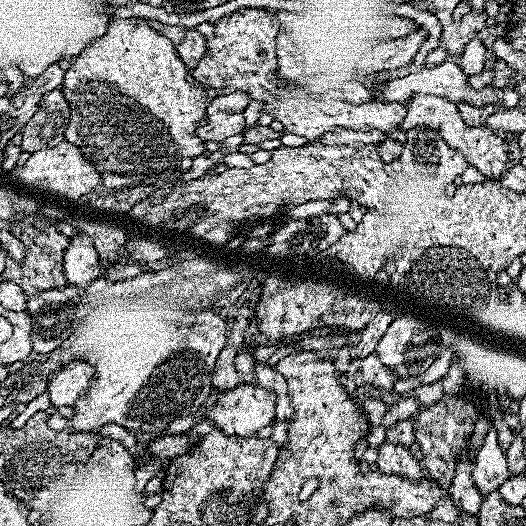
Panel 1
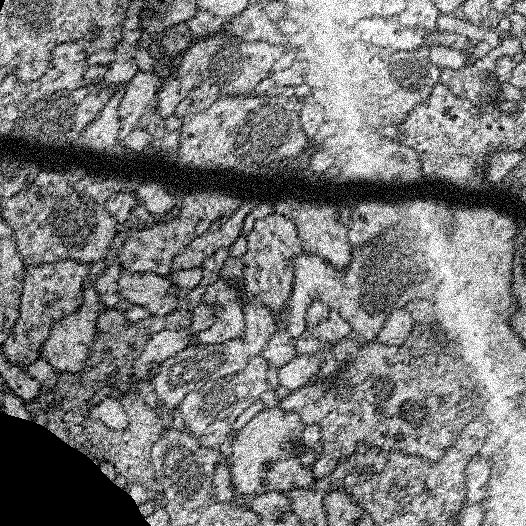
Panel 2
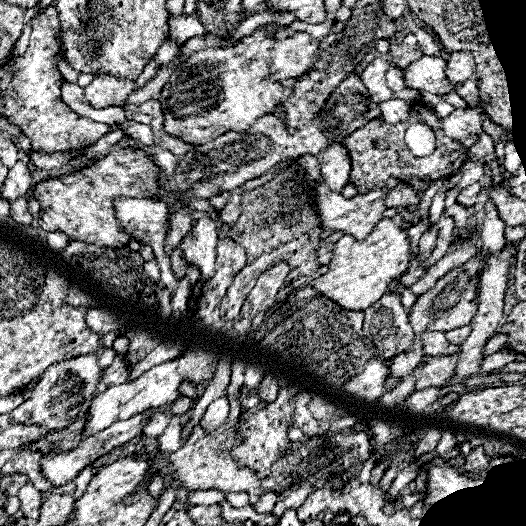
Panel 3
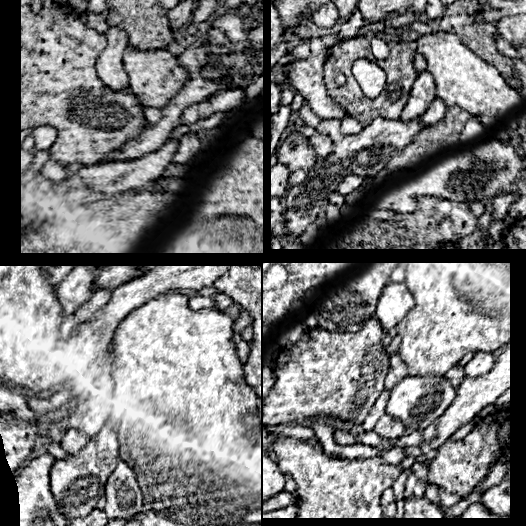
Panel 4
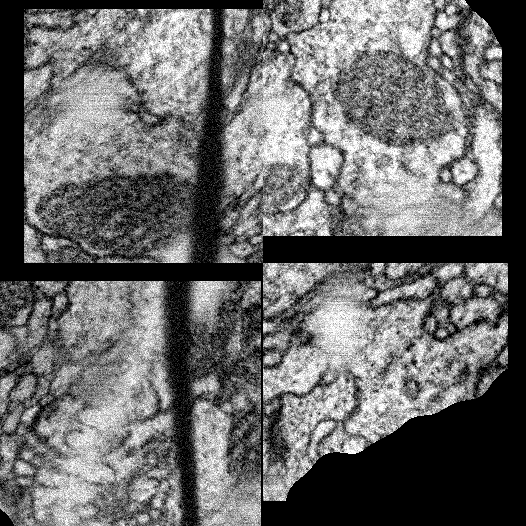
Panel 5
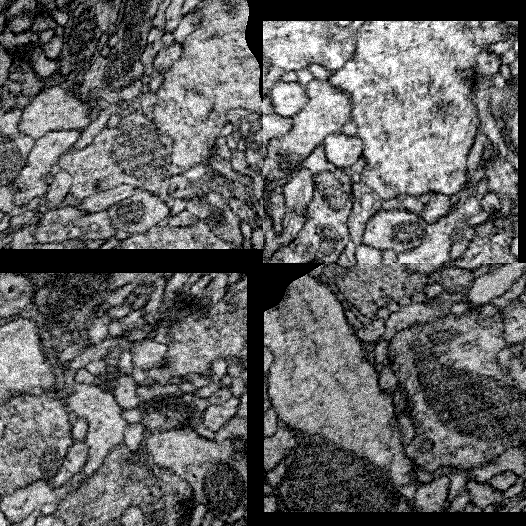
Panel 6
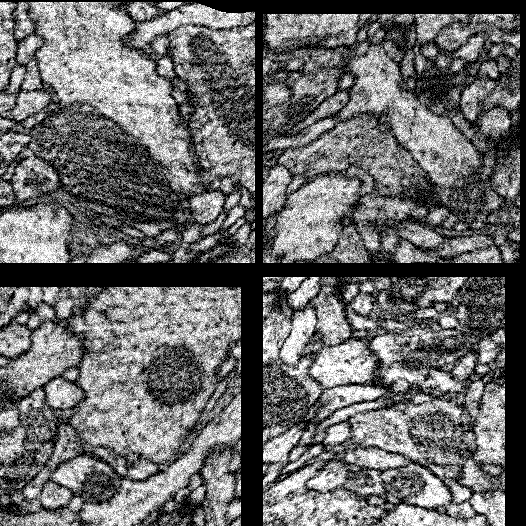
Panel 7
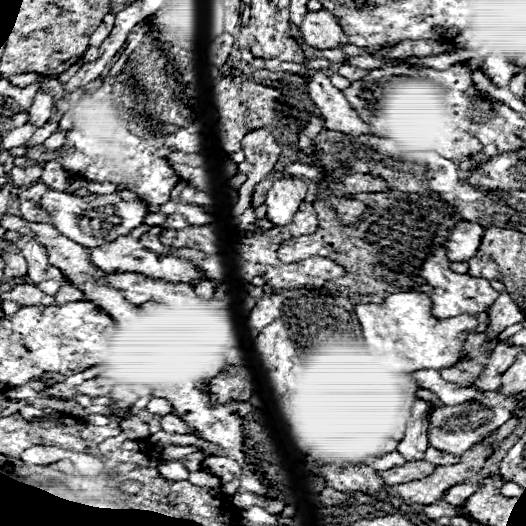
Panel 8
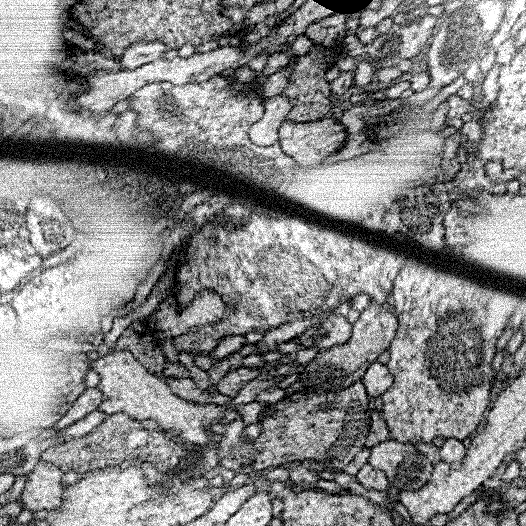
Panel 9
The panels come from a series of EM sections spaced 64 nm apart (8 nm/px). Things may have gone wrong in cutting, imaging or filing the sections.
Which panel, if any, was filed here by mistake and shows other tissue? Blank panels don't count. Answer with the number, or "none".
2

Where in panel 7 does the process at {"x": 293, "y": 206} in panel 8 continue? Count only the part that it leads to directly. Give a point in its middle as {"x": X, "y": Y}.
{"x": 471, "y": 101}

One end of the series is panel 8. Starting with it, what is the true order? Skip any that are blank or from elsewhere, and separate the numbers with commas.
8, 3, 1, 5, 4, 9, 7, 6

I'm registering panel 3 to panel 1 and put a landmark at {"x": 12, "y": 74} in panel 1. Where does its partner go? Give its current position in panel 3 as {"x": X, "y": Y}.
{"x": 447, "y": 352}

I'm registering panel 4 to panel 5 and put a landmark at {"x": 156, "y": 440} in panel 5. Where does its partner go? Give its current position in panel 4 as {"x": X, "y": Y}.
{"x": 385, "y": 138}

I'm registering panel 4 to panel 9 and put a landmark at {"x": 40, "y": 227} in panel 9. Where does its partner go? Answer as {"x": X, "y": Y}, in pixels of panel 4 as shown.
{"x": 117, "y": 497}

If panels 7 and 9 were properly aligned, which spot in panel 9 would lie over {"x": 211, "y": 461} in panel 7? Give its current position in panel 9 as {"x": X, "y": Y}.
{"x": 515, "y": 438}

